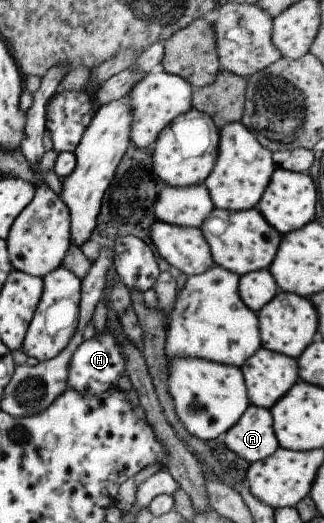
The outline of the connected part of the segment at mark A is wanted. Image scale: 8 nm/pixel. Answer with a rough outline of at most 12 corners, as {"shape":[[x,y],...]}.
{"shape":[[247,406],[219,439],[249,464],[279,448],[269,409]]}

